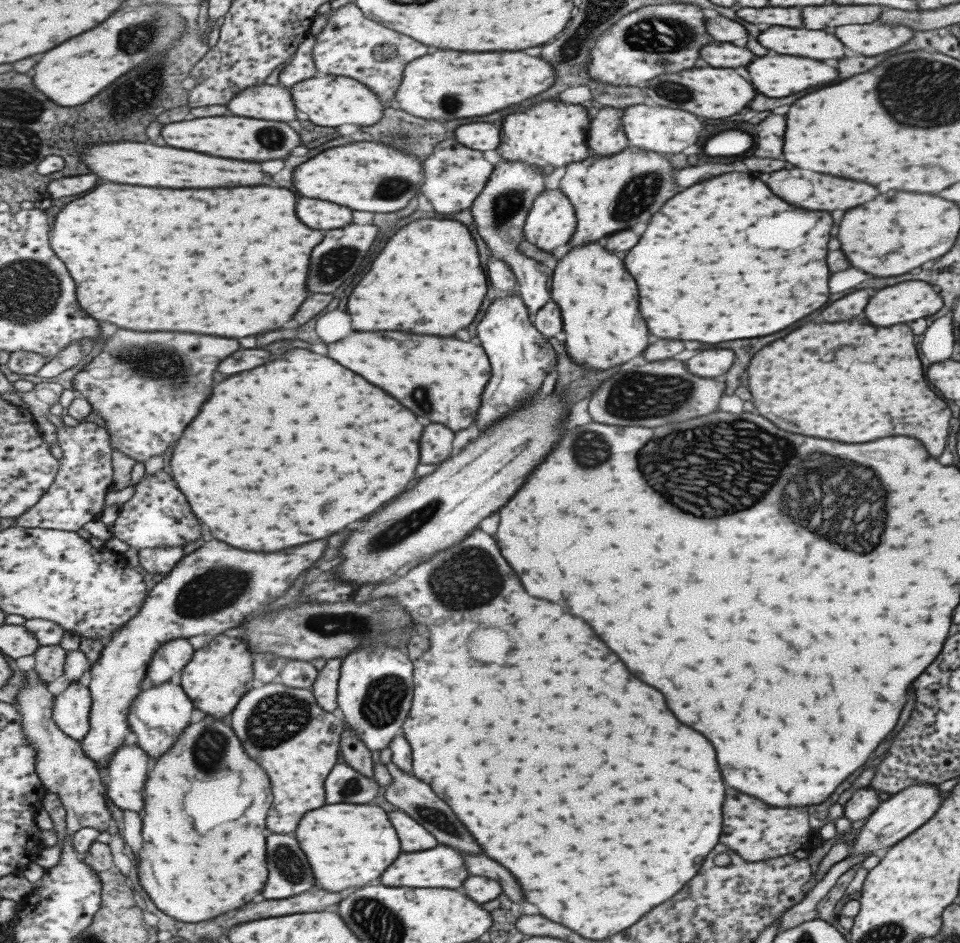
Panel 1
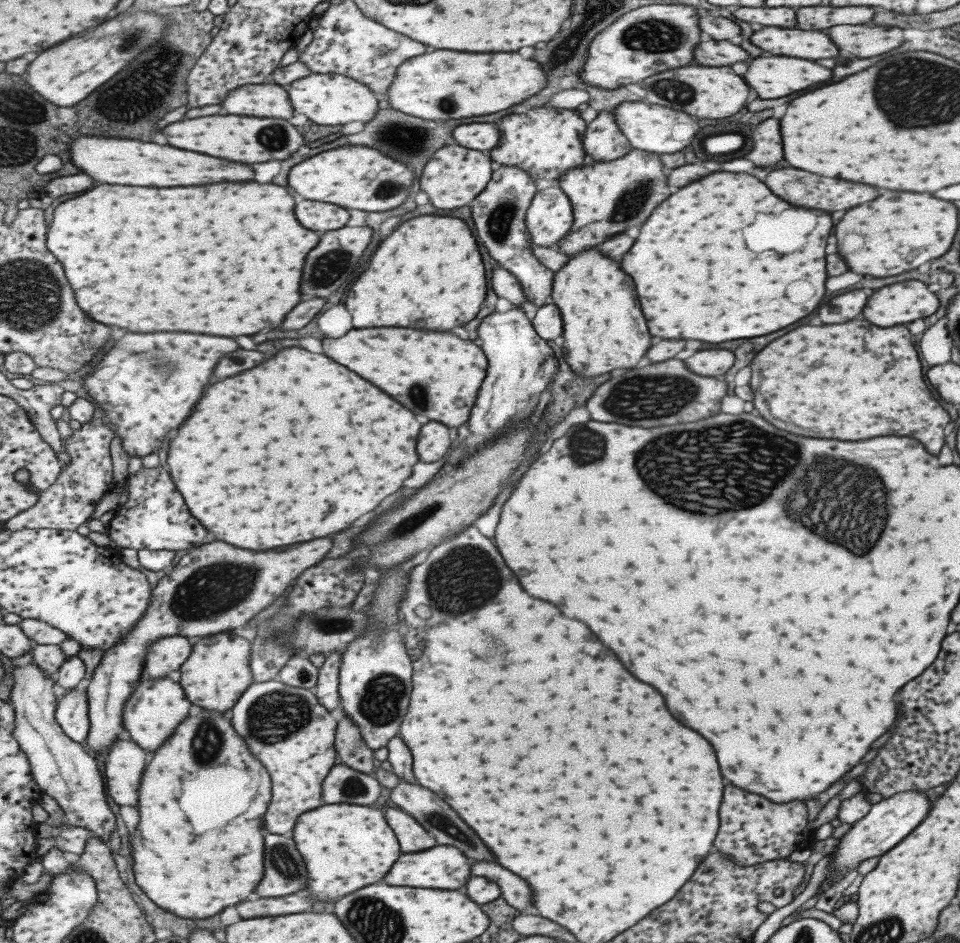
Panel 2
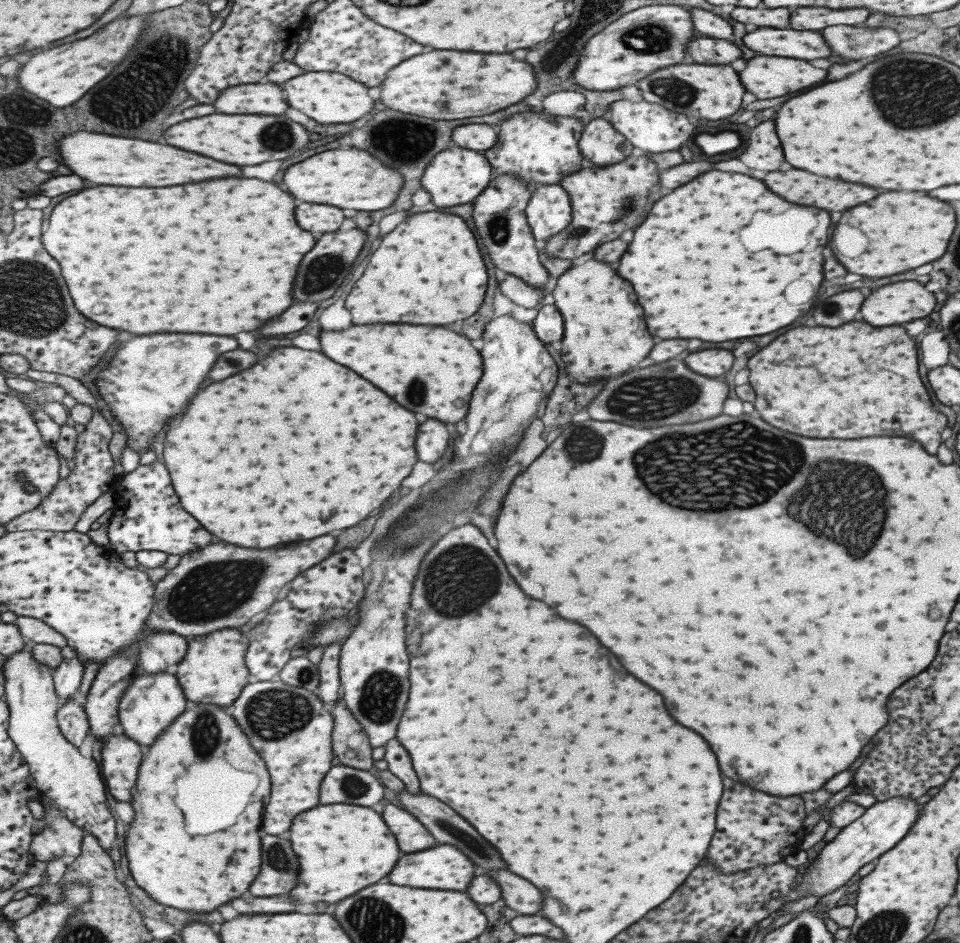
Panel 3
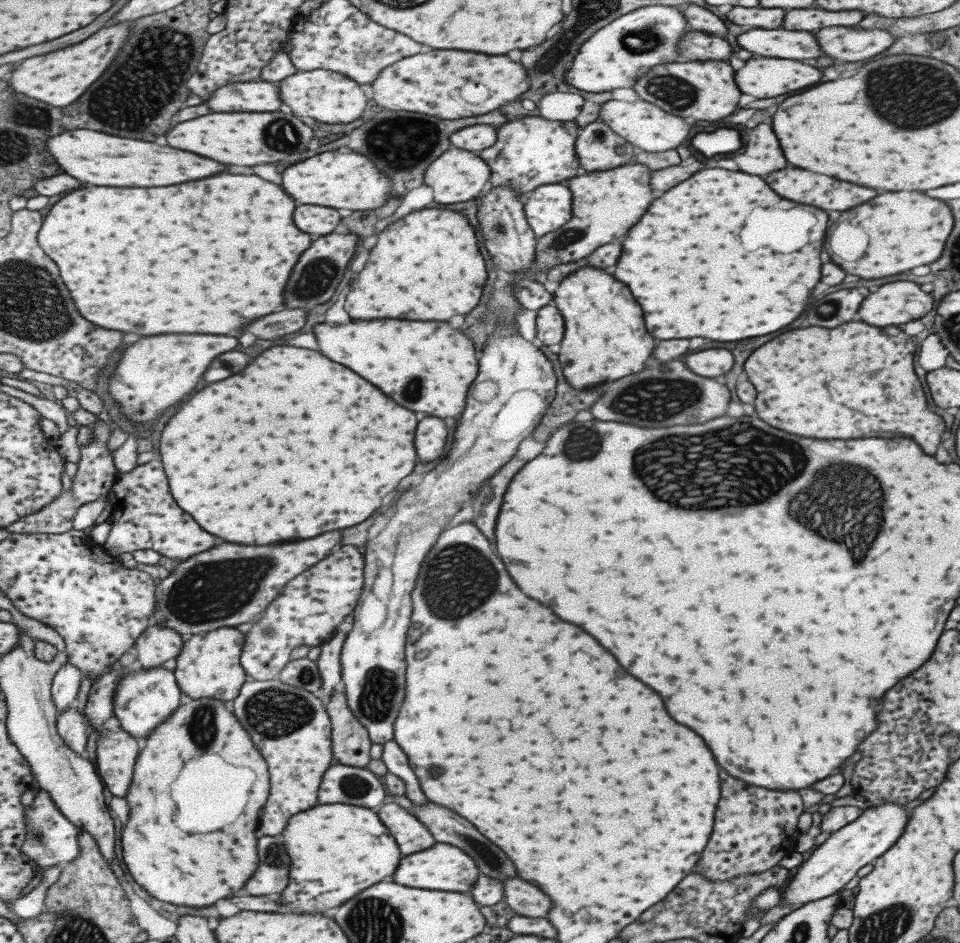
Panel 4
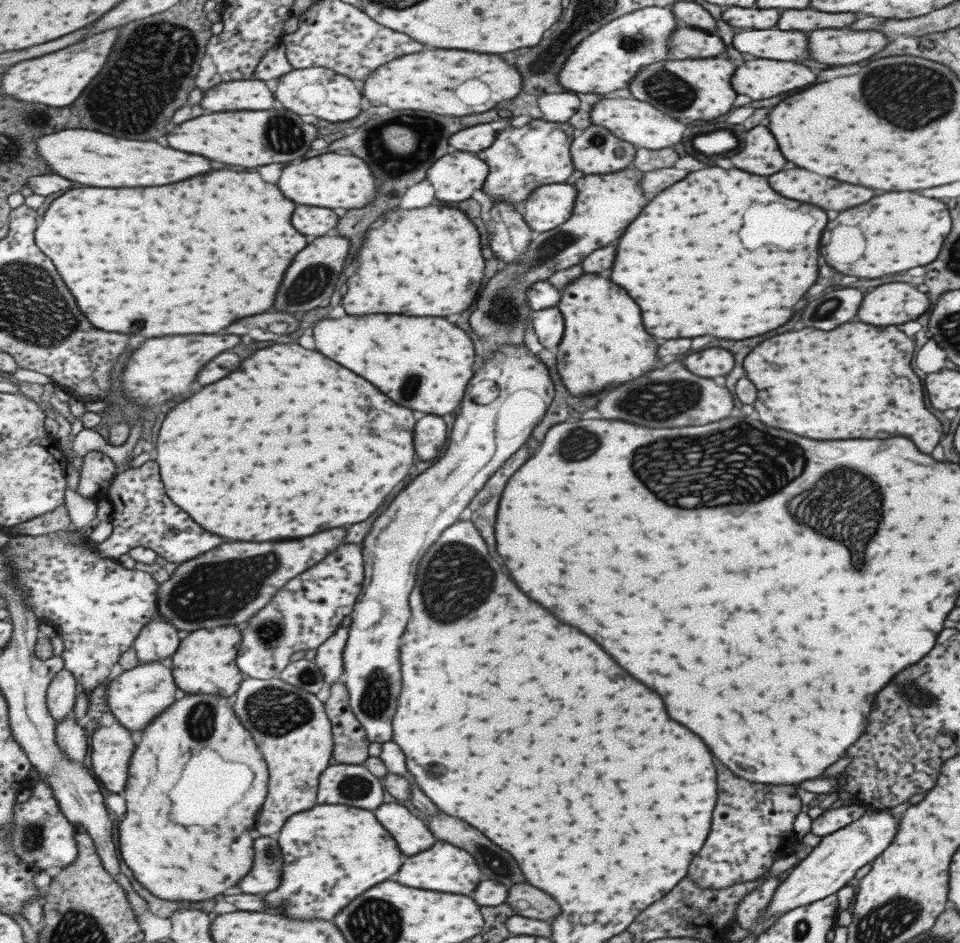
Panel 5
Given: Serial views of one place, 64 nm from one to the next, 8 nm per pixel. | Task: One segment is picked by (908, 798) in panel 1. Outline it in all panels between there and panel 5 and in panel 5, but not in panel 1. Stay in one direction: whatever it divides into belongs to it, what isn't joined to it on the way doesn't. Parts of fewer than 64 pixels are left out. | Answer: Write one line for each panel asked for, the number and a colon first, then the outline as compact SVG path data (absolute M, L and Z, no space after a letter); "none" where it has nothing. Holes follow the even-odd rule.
2: M905 790L873 804L869 814L859 822L855 822L853 830L849 830L833 850L837 858L835 864L831 864L831 870L837 870L837 880L841 880L843 874L847 874L849 870L857 868L861 860L871 856L883 856L885 852L893 850L893 846L897 846L907 834L911 834L929 816L931 808L933 804L927 798L927 790Z
3: M893 796L891 800L869 806L861 818L857 818L853 824L845 826L837 834L837 838L831 840L821 850L821 856L809 866L809 870L805 872L803 884L799 884L797 890L801 890L801 894L811 892L817 896L825 896L825 894L837 890L863 864L867 864L875 858L881 858L885 852L893 850L893 846L897 846L897 842L901 842L901 838L905 838L905 834L909 834L911 826L915 826L915 822L921 814L921 808L923 808L923 804L919 806L917 798L911 798L911 796Z
4: M885 802L879 806L869 806L855 822L849 822L847 826L839 828L835 834L831 834L819 848L813 850L813 854L803 860L801 866L795 868L793 878L785 890L781 890L781 896L785 904L795 902L817 902L821 898L829 898L843 884L847 884L859 868L873 862L873 858L879 858L885 854L903 834L907 822L909 822L905 804L899 802Z
5: M879 808L879 810L865 810L865 814L843 826L841 830L827 834L821 838L821 844L817 844L805 860L797 862L779 882L771 904L767 908L767 912L763 916L759 916L759 920L777 914L777 912L789 912L795 910L799 906L809 906L813 902L819 902L823 898L829 898L833 894L837 894L837 890L841 890L843 886L847 886L847 882L855 876L855 872L873 862L877 856L881 856L885 852L885 848L893 842L893 838L897 836L899 830L899 822L891 816L891 808Z

